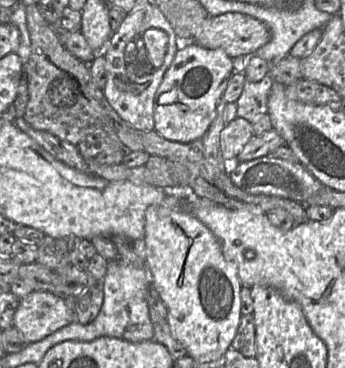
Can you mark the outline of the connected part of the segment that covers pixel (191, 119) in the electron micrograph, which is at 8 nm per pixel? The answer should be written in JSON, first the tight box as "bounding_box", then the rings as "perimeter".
{"bounding_box":[154,43,233,143],"perimeter":[[[183,43],[166,71],[154,97],[154,130],[167,140],[189,143],[201,139],[216,116],[217,104],[233,75],[233,59],[221,49],[206,49]]]}

